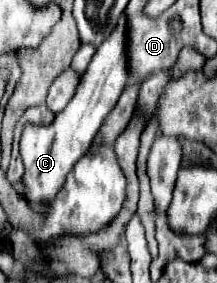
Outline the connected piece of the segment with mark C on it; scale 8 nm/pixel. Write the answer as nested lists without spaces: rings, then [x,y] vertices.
[[[124,16],[118,20],[112,34],[96,48],[96,54],[92,56],[86,72],[82,74],[82,82],[78,84],[78,90],[74,98],[68,102],[66,110],[56,114],[54,122],[48,126],[26,122],[20,138],[20,156],[24,162],[24,175],[22,184],[26,192],[26,200],[32,204],[42,204],[46,200],[52,200],[58,190],[62,188],[66,174],[74,168],[74,162],[82,158],[82,154],[90,148],[100,124],[108,116],[108,112],[118,102],[122,90],[128,84],[128,66],[126,66],[126,20]]]

